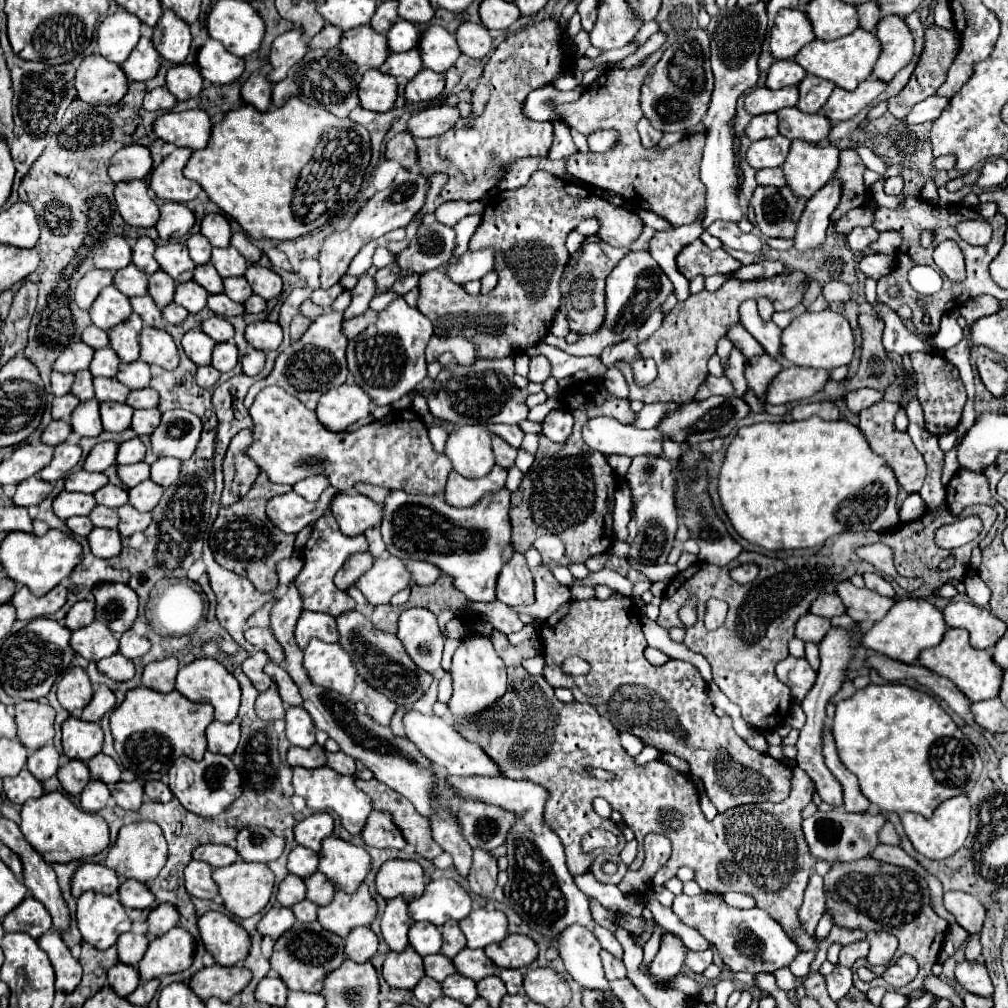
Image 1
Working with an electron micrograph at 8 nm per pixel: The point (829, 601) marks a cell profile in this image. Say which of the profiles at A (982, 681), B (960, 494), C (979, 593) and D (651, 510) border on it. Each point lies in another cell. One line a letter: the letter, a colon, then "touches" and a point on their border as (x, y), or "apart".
A: apart
B: apart
C: apart
D: apart

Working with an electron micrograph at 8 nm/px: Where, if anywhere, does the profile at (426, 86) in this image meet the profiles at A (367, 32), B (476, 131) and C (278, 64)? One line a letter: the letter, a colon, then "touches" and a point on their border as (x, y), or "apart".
A: apart
B: apart
C: apart

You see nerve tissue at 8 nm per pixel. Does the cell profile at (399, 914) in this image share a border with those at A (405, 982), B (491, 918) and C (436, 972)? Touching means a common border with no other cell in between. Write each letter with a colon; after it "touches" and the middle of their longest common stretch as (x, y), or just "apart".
A: touches (399, 951)
B: apart
C: apart

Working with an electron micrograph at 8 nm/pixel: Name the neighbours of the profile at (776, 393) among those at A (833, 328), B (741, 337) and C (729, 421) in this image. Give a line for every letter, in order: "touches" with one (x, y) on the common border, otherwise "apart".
A: touches (807, 367)
B: apart
C: apart

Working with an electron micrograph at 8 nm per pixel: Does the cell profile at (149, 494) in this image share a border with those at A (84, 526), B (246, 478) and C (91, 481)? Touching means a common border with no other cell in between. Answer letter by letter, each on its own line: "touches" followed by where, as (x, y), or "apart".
A: apart
B: apart
C: apart

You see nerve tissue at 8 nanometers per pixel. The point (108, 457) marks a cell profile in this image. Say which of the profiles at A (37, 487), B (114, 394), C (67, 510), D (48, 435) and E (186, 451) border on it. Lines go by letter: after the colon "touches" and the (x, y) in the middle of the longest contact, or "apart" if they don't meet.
A: apart
B: apart
C: apart
D: apart
E: apart

